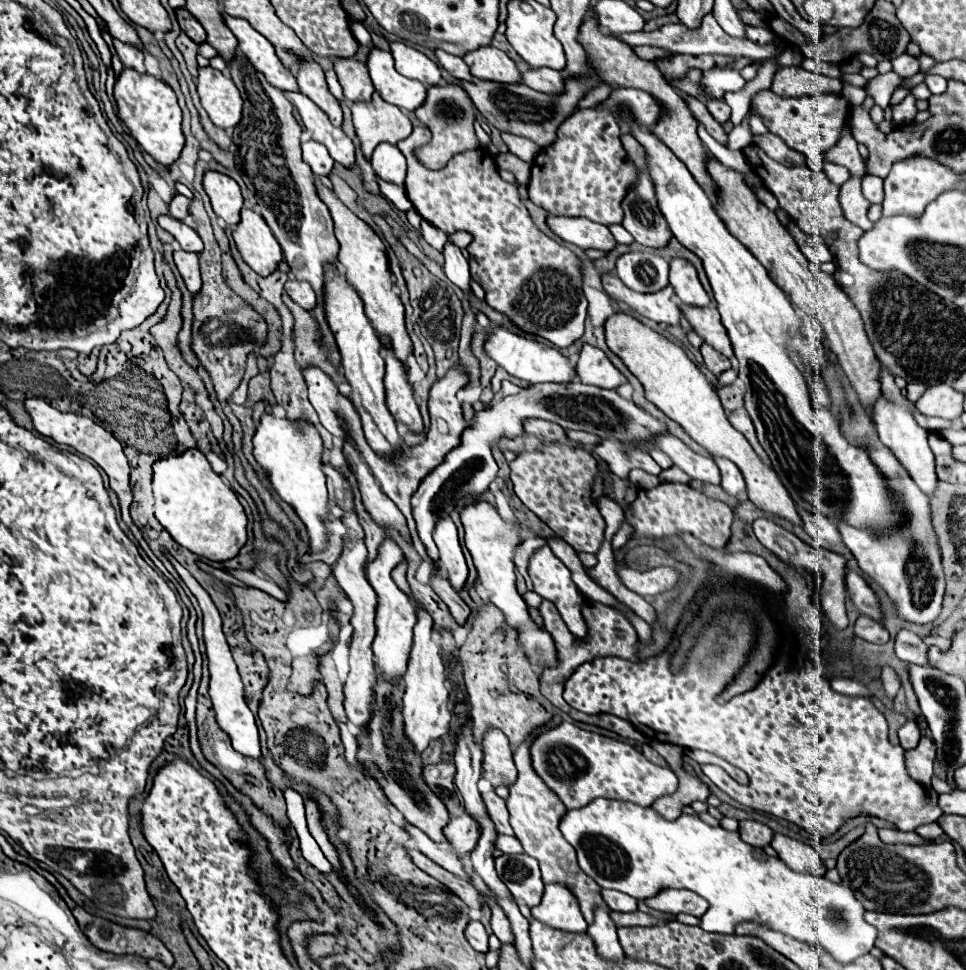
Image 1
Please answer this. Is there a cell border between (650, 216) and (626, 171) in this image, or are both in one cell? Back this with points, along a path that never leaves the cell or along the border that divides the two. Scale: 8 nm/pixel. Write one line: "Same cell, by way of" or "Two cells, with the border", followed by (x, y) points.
Two cells, with the border (621, 224), (623, 220), (622, 200), (637, 178), (636, 165), (626, 158), (626, 151), (620, 140), (623, 131)

